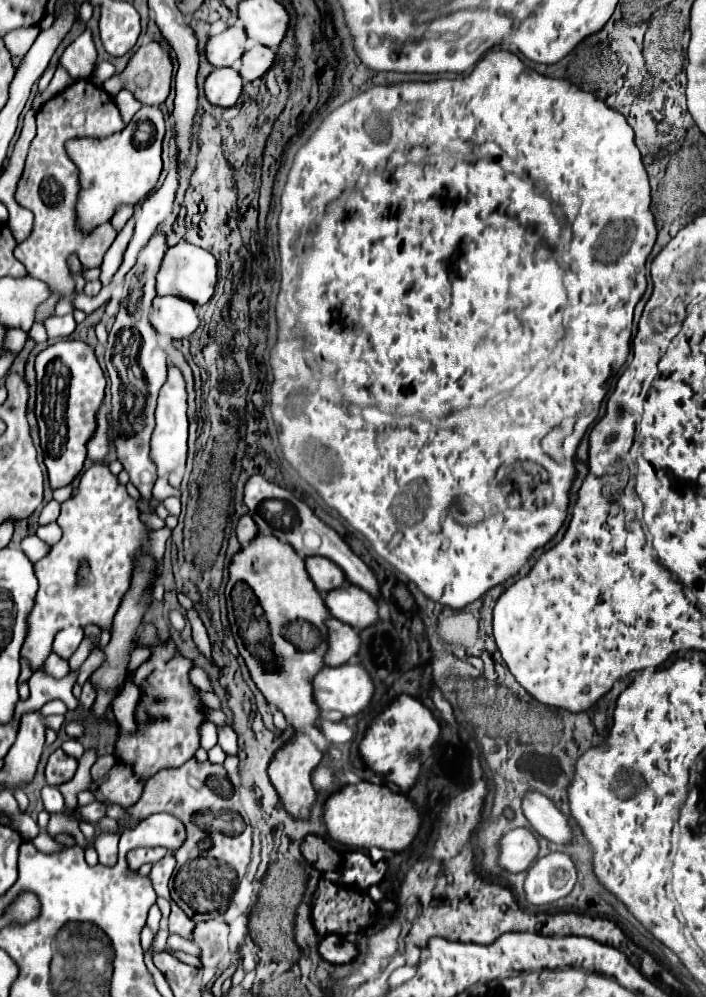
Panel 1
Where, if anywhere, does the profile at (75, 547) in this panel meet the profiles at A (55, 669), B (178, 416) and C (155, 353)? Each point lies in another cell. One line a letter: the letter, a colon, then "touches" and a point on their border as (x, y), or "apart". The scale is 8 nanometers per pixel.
A: touches (47, 657)
B: apart
C: touches (121, 464)

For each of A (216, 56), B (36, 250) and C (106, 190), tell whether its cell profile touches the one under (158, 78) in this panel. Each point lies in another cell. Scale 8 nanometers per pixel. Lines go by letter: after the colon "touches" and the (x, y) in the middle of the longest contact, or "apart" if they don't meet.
A: apart
B: touches (106, 92)
C: touches (151, 104)

